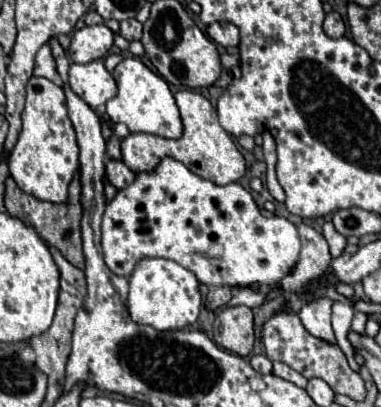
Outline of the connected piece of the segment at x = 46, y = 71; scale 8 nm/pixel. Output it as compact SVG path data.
M43 45L35 57L35 71L33 71L37 77L45 77L45 79L53 79L57 75L57 69L55 69L55 57L51 53L51 47L49 45Z

